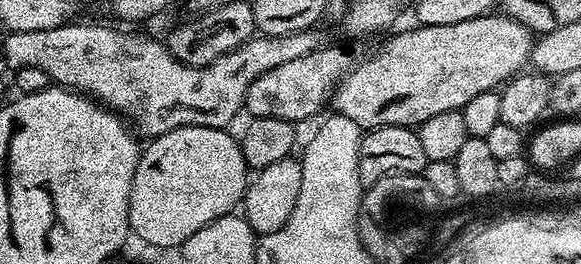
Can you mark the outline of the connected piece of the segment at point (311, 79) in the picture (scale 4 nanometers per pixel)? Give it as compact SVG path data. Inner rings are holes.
M322 45L318 51L307 53L307 57L299 57L295 61L286 61L279 69L271 69L263 73L249 87L249 96L245 98L244 110L254 119L275 117L279 121L287 121L301 125L304 119L312 115L320 116L327 104L332 100L338 83L349 74L351 62L349 55L341 47Z

